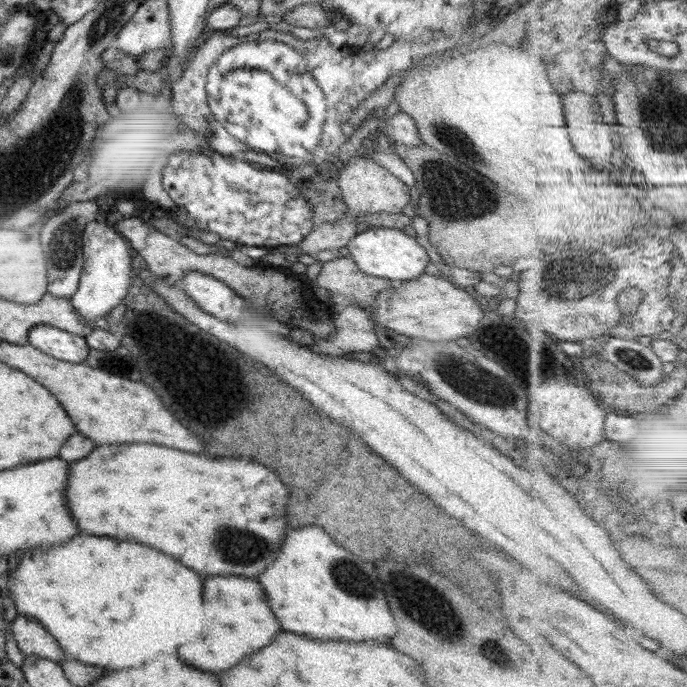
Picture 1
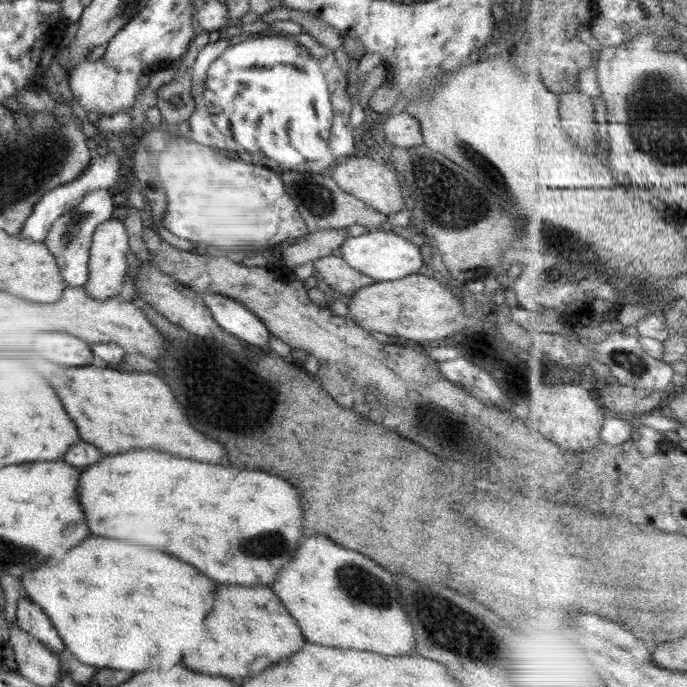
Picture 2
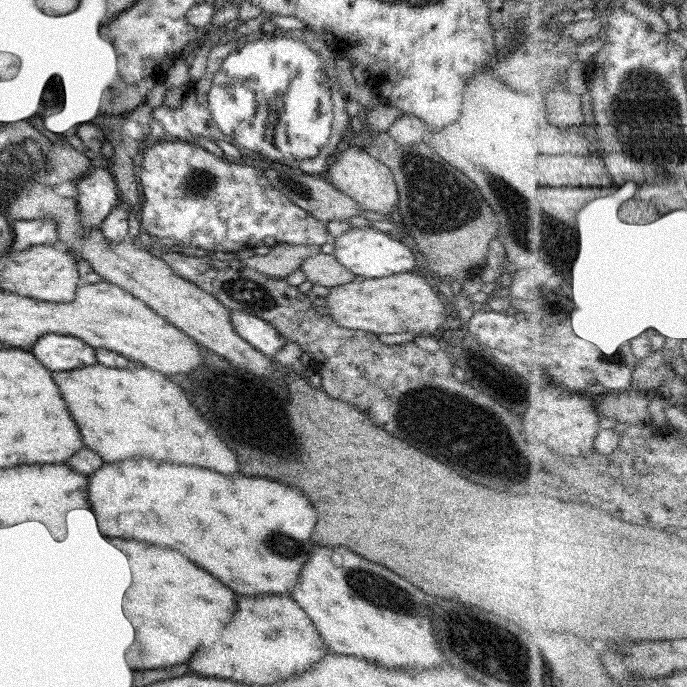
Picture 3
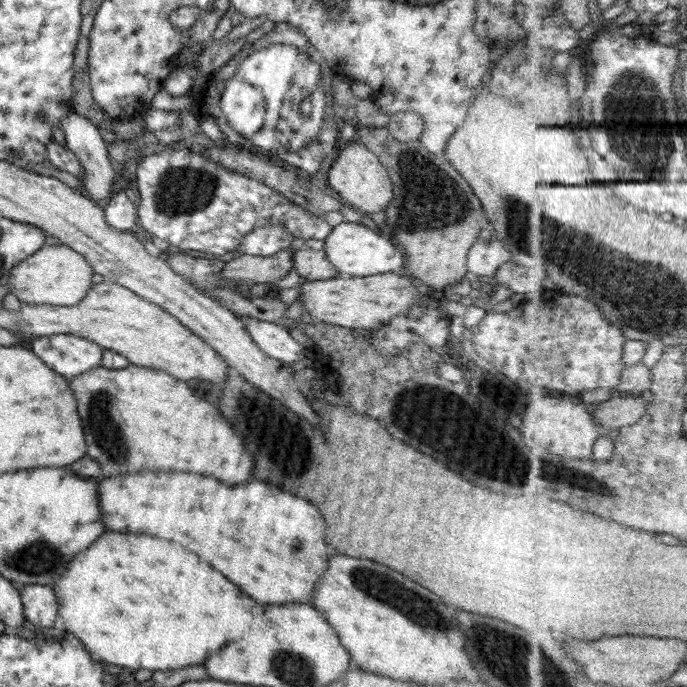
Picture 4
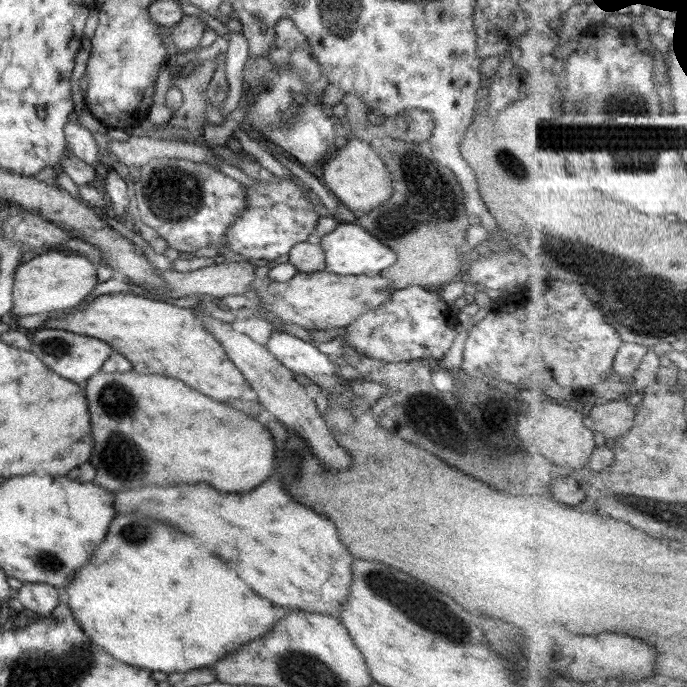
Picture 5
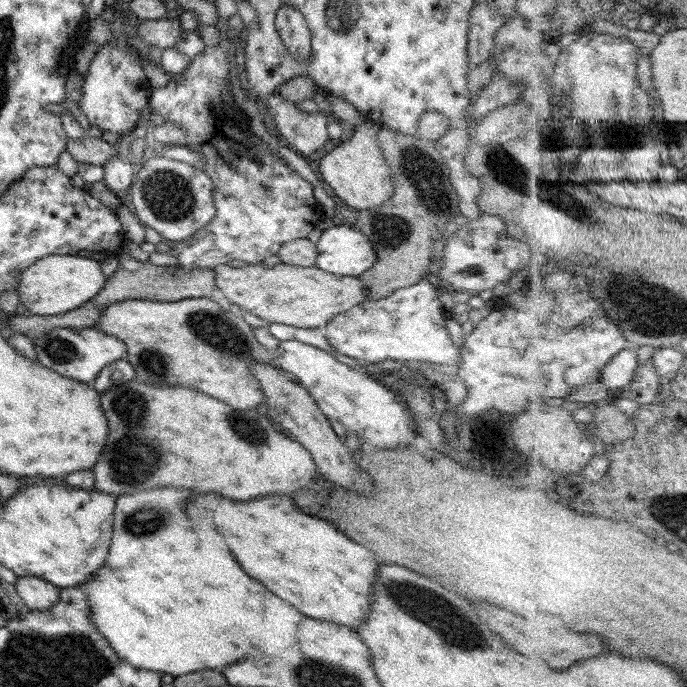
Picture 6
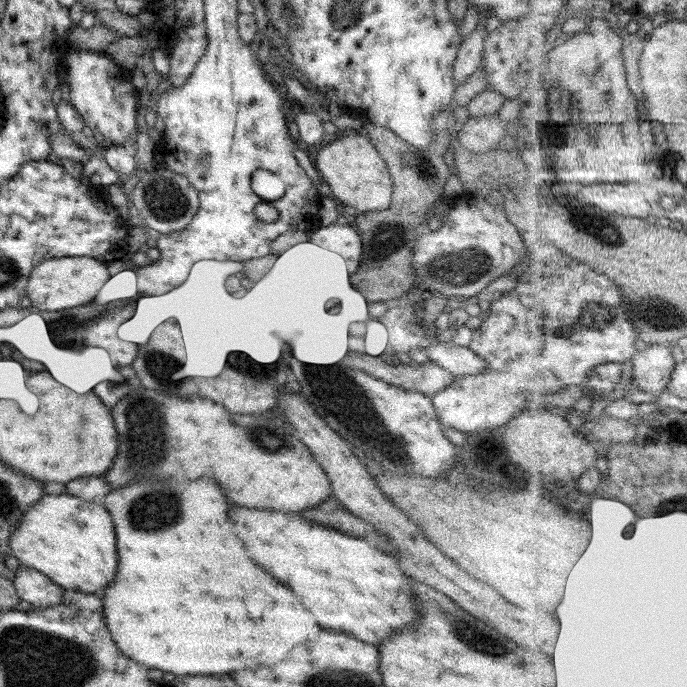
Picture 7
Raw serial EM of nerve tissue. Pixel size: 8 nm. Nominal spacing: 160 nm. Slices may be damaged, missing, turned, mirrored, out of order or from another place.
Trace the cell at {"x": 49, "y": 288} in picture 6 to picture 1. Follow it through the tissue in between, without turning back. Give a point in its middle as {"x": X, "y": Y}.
{"x": 10, "y": 263}

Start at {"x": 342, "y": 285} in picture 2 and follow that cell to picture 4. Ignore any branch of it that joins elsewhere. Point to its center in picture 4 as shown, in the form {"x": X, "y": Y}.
{"x": 311, "y": 265}

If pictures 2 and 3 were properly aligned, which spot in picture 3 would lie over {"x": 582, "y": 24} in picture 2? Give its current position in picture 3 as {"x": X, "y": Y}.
{"x": 582, "y": 24}

